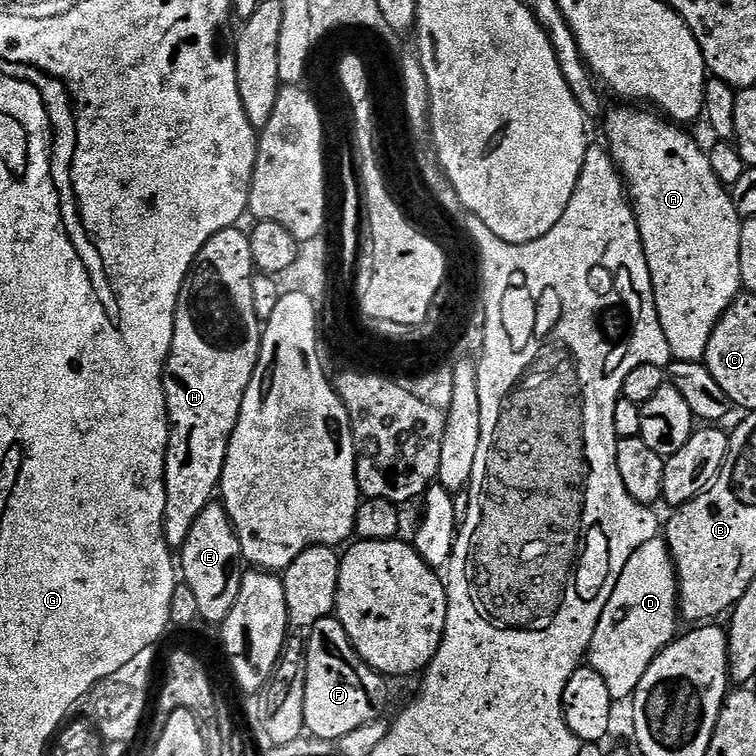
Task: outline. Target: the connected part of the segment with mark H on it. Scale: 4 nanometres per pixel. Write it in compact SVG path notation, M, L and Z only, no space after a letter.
M239 227L221 228L202 245L192 269L188 271L186 291L176 310L176 329L172 350L168 353L164 381L164 397L168 400L168 455L164 458L164 484L166 485L166 514L164 537L173 550L183 548L198 514L213 503L224 476L224 463L228 457L228 444L236 429L242 410L242 398L254 378L260 357L262 316L257 309L255 290L252 289L254 263L249 233Z

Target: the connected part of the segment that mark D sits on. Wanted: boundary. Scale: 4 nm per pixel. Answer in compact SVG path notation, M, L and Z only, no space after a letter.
M657 538L646 542L626 562L626 570L622 570L623 579L612 604L604 615L603 624L599 626L599 632L592 639L590 649L590 664L606 682L613 701L627 701L636 691L636 687L642 682L646 670L652 665L653 660L672 643L676 632L676 616L678 620L678 577L676 566L668 545L663 539Z

